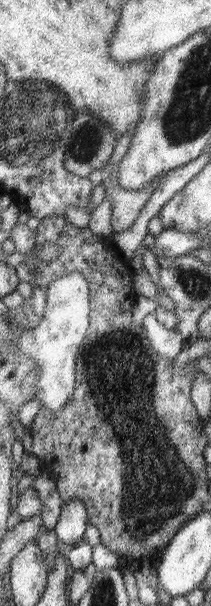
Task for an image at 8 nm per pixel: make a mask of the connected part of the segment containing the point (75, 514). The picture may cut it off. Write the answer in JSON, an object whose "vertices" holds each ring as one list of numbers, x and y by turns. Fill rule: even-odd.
{"vertices":[[79,499,64,502,54,532,64,545,71,547,83,538,87,519,85,502]]}

